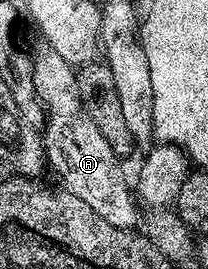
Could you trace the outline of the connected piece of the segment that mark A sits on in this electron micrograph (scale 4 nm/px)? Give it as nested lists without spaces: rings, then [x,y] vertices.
[[[38,40],[33,49],[33,72],[31,78],[34,91],[43,102],[45,119],[43,124],[43,144],[45,160],[50,170],[61,176],[60,184],[73,193],[95,215],[108,218],[115,225],[139,225],[138,204],[135,202],[131,185],[125,182],[125,173],[121,170],[122,158],[111,151],[111,143],[103,139],[99,127],[87,115],[83,103],[77,94],[77,75],[74,66],[68,65],[46,41]]]

